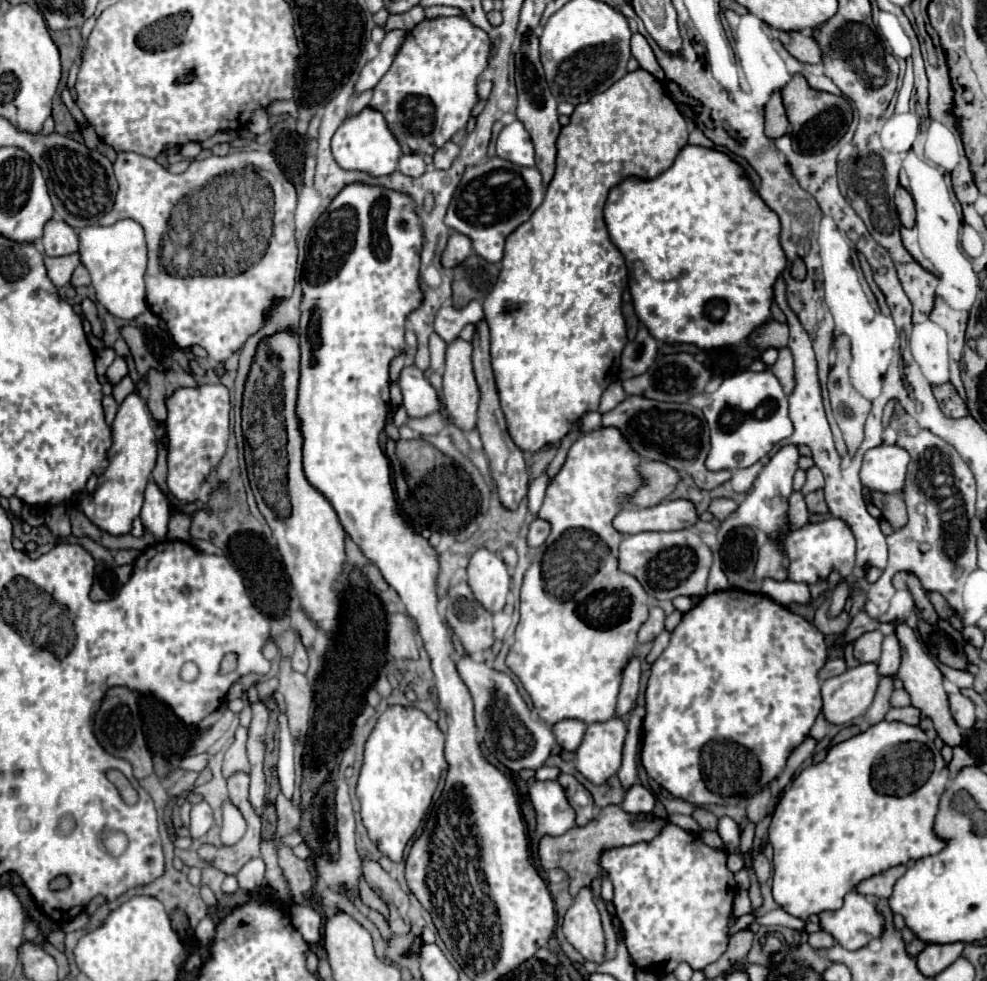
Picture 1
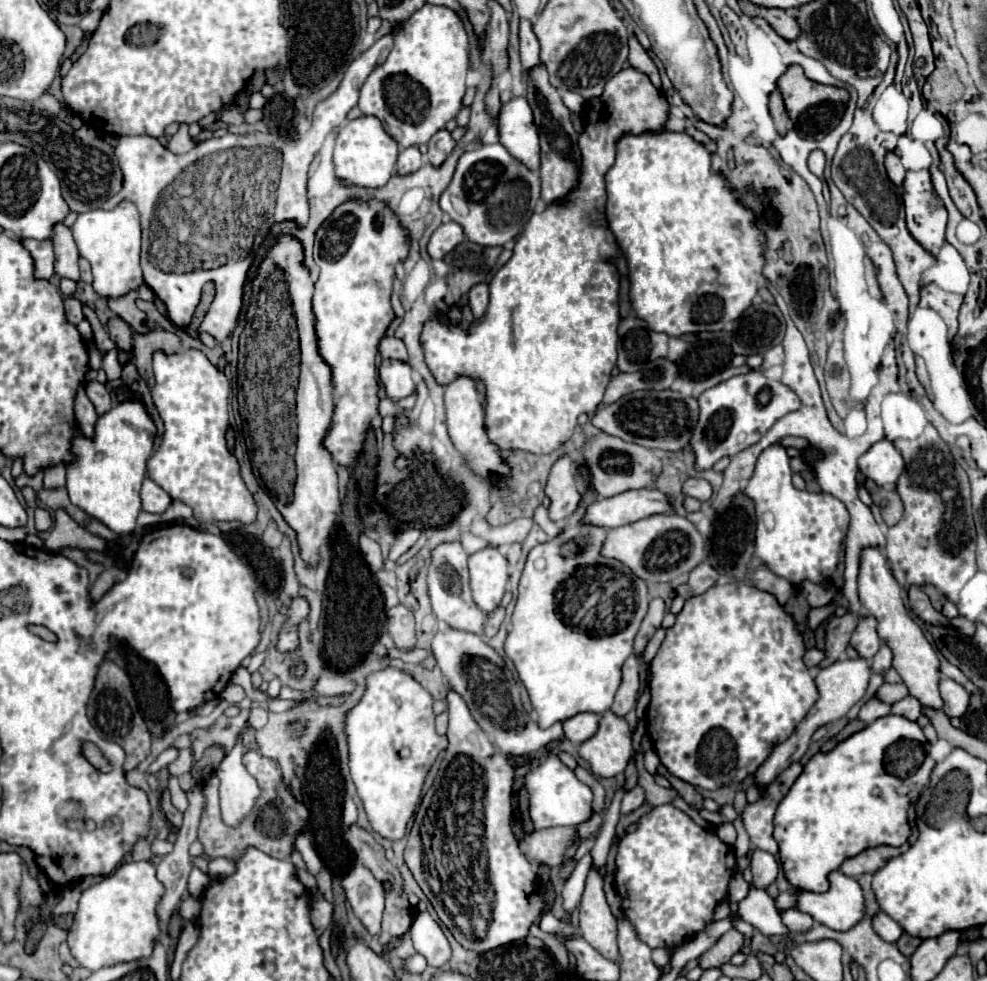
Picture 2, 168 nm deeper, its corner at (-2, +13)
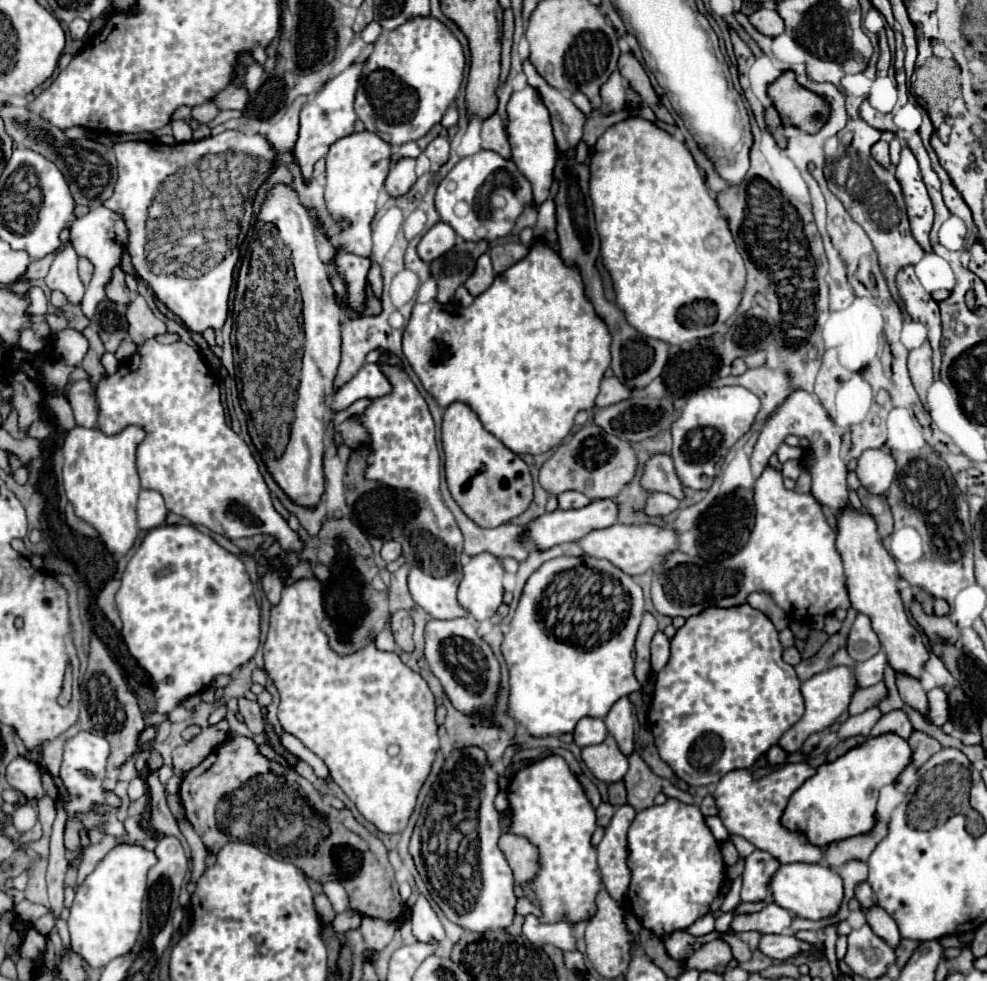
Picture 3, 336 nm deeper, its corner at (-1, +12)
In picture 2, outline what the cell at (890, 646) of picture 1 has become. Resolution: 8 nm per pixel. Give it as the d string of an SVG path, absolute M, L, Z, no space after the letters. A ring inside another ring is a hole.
M882 644L880 650L878 650L878 654L872 658L870 668L872 668L872 672L876 672L876 674L884 674L890 666L892 666L892 650L890 650L886 644Z

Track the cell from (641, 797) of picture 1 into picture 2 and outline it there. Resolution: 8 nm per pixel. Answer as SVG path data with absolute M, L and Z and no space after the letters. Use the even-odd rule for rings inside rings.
M636 786L636 788L632 788L632 790L628 790L628 792L624 794L620 812L622 812L622 814L630 814L630 812L636 810L638 806L642 806L642 802L644 802L644 790L642 790L640 786Z

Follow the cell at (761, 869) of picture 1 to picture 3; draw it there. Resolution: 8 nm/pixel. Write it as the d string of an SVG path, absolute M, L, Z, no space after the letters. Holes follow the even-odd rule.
M755 849L745 859L741 901L763 901L763 899L767 899L771 879L779 867L781 867L779 861L775 861L775 857L771 857L771 853Z

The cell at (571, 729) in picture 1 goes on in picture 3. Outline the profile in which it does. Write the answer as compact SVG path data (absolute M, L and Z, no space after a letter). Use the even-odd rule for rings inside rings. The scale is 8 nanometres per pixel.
M583 717L579 721L579 725L573 731L573 741L579 747L587 747L587 745L597 745L607 737L607 727L603 723L603 719L597 717Z

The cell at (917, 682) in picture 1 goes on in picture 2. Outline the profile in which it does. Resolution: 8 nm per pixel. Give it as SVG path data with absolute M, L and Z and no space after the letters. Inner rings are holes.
M864 548L860 552L860 572L858 572L858 598L860 604L868 608L868 612L876 618L876 630L884 644L892 648L892 666L900 674L902 682L908 686L910 696L918 698L922 706L930 708L942 708L942 698L938 692L938 680L940 680L940 660L926 640L920 626L908 616L904 602L902 602L902 586L892 576L886 556L880 548Z

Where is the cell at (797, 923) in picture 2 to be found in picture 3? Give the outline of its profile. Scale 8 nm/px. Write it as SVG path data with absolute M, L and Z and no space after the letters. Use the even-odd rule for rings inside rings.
M769 903L763 911L759 913L749 913L749 915L735 915L731 923L731 931L761 931L761 933L785 933L795 915L789 913L787 909Z

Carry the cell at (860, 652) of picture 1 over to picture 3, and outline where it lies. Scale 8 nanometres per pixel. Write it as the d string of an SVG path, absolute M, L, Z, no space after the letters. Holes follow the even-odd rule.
M859 613L851 631L849 631L849 639L847 639L847 653L855 659L855 661L865 661L869 657L873 657L875 653L881 651L881 643L877 633L871 627L871 621L867 615Z

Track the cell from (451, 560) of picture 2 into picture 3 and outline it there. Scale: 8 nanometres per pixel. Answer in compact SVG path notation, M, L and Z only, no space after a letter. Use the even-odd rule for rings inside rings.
M379 363L379 367L383 369L383 373L387 373L387 379L393 385L391 395L381 397L381 399L373 399L373 405L361 415L355 417L355 421L359 421L361 425L365 425L371 433L371 457L369 457L369 467L365 477L367 479L375 479L379 483L385 483L389 487L395 489L405 489L409 495L415 497L415 501L419 503L419 515L415 519L409 519L405 525L405 535L411 543L411 555L407 557L407 563L411 563L411 573L409 573L409 591L415 599L415 603L419 607L423 607L433 619L455 619L455 617L467 617L469 613L459 605L457 601L457 589L459 589L459 581L463 577L463 567L461 567L461 551L463 551L463 535L451 515L451 511L441 503L439 499L439 475L441 475L441 461L439 461L439 451L437 451L437 443L435 443L435 425L433 425L433 417L427 409L425 399L421 397L421 393L417 391L417 387L411 383L409 375L397 367Z

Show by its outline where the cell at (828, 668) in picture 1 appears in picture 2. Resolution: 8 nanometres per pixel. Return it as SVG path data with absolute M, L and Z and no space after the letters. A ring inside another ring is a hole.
M810 648L810 650L806 650L806 654L804 654L804 664L806 664L808 668L816 668L822 658L824 658L824 652L822 652L822 650Z

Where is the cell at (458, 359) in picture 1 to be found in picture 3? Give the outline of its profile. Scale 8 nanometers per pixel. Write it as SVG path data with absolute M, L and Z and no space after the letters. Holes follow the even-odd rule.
M461 401L451 403L443 415L443 451L445 451L445 477L449 491L457 505L483 527L509 523L521 515L533 499L533 483L527 465L511 453L499 439L487 433L477 413Z

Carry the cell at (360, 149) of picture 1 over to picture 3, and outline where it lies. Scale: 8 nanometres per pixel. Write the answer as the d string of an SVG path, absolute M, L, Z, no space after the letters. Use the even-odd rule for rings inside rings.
M361 131L361 133L349 133L341 139L337 139L329 153L327 153L327 187L325 187L325 203L327 209L331 211L331 215L335 219L347 219L349 225L345 225L339 235L337 241L345 247L345 251L357 253L357 255L371 255L371 229L369 223L377 211L377 199L379 193L385 185L387 173L391 167L391 145L387 145L379 135L371 133L371 131Z

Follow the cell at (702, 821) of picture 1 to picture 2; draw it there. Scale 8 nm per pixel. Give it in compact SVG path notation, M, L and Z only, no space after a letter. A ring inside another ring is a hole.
M660 764L658 766L658 772L664 776L664 778L668 778L670 780L670 784L672 784L672 788L692 806L692 808L696 808L696 810L700 810L702 808L702 796L698 794L698 790L692 786L692 784L688 784L688 782L684 782L684 780L680 780L680 778L676 778L676 776L672 776L666 768L664 768L664 764Z

